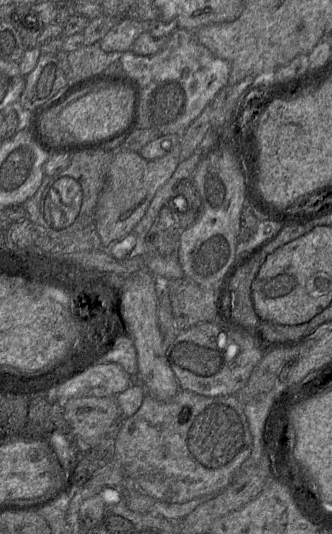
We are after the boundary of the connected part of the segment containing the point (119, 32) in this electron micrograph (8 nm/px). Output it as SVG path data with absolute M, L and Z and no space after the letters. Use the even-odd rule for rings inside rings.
M134 16L123 17L99 41L105 52L125 52L131 50L135 39L146 30L145 23Z

